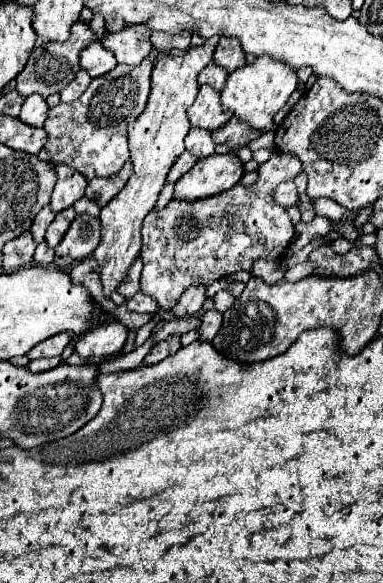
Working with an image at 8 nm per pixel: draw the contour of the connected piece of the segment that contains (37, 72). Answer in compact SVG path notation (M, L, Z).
M76 21L76 23L72 25L70 37L68 37L66 41L62 41L62 43L56 43L56 41L52 43L52 41L48 41L48 43L38 45L38 47L32 51L32 55L30 55L26 67L22 69L22 73L16 77L16 83L18 83L16 89L18 89L18 93L20 93L22 97L28 97L28 95L32 95L32 93L38 93L38 95L42 95L44 99L50 97L52 93L60 93L60 89L64 89L64 87L76 77L76 73L80 71L80 65L78 65L80 51L82 51L88 43L98 41L98 39L100 39L100 37L96 37L96 35L90 31L88 25Z

